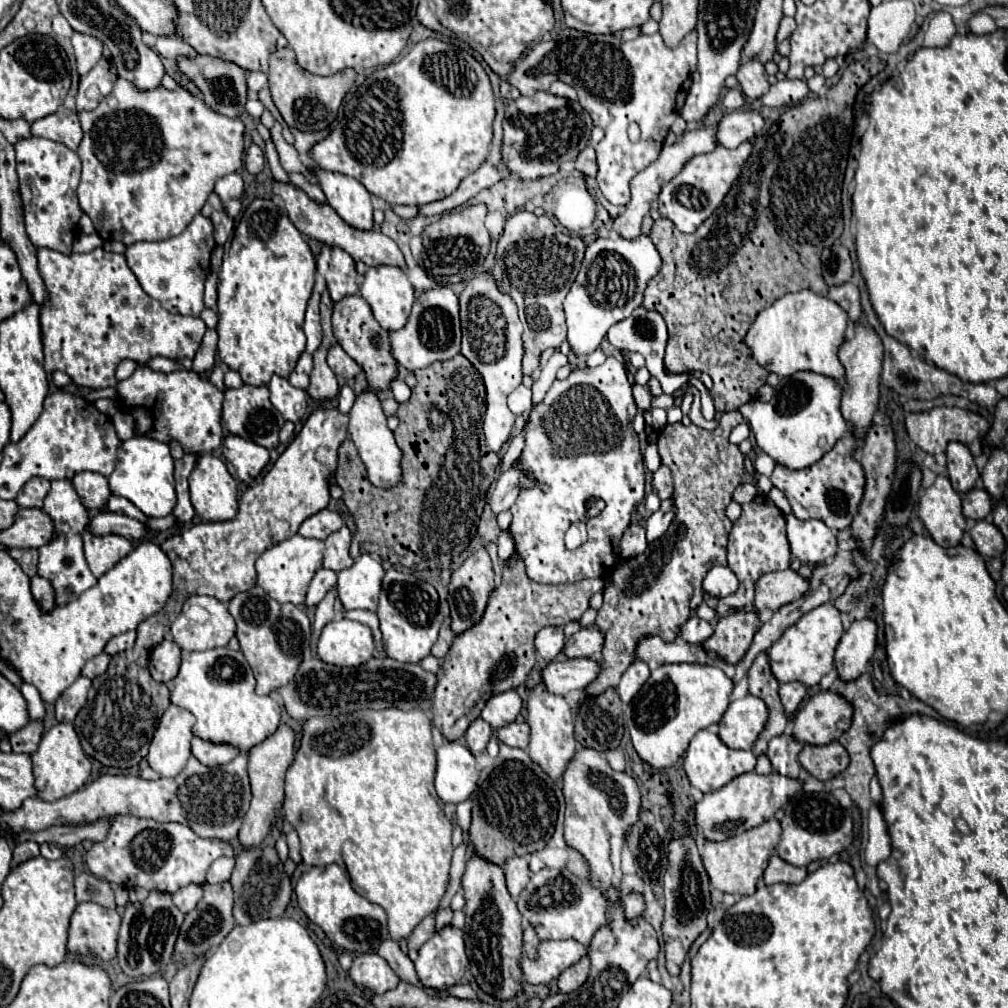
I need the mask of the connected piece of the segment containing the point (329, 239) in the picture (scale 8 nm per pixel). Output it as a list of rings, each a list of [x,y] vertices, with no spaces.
[[[275,182],[273,184],[273,192],[275,196],[279,196],[281,200],[281,206],[285,208],[287,216],[291,218],[291,222],[295,224],[295,228],[301,232],[301,234],[307,234],[311,238],[317,238],[319,242],[323,244],[329,244],[329,246],[339,246],[343,248],[345,252],[349,252],[353,256],[355,262],[363,262],[365,266],[369,268],[375,268],[375,266],[397,266],[397,268],[403,268],[407,270],[407,264],[405,264],[405,258],[399,250],[399,246],[389,238],[385,236],[381,230],[371,230],[371,232],[363,232],[363,230],[357,230],[357,228],[351,228],[347,226],[339,214],[331,208],[331,206],[317,206],[313,200],[307,198],[307,194],[299,188],[293,188],[289,184],[279,184]]]

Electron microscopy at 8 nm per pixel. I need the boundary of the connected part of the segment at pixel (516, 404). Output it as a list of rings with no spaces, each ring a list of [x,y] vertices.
[[[517,386],[511,394],[509,394],[509,410],[513,414],[525,414],[531,410],[531,390],[527,386]]]

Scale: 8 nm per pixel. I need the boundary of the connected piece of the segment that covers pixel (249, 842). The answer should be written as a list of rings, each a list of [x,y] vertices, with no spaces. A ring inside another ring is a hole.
[[[281,724],[273,736],[269,736],[265,742],[257,744],[249,752],[249,778],[251,778],[251,790],[253,790],[253,800],[251,806],[243,818],[243,826],[239,830],[239,844],[247,848],[257,848],[261,846],[263,838],[269,834],[271,824],[275,820],[275,810],[281,806],[283,800],[283,780],[285,772],[291,766],[291,760],[295,756],[295,734],[289,726]]]

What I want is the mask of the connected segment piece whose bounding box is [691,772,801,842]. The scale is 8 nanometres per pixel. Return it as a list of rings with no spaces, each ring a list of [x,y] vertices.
[[[747,772],[743,776],[733,778],[723,788],[705,794],[697,804],[693,804],[695,812],[695,828],[703,830],[703,836],[711,842],[723,842],[731,836],[737,836],[749,828],[755,828],[773,818],[773,814],[795,794],[801,790],[799,780],[791,780],[779,776],[777,772],[769,776],[759,776],[757,772]]]

